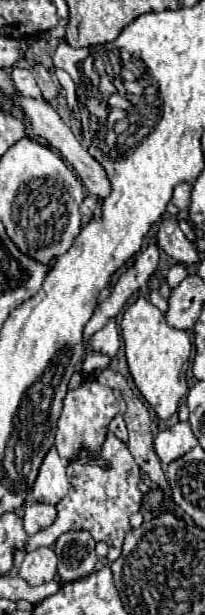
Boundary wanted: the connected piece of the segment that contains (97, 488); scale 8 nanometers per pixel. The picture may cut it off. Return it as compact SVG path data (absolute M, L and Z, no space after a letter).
M112 433L106 437L104 447L102 447L102 457L110 463L112 469L104 471L100 467L86 465L86 459L82 461L72 461L68 463L68 481L70 481L70 491L68 495L56 503L58 519L48 527L42 529L40 533L32 535L28 539L26 551L32 551L34 547L52 547L60 535L72 529L80 531L90 531L90 535L96 541L104 541L108 547L122 547L124 535L132 529L128 525L128 519L132 513L140 509L142 503L142 493L138 491L138 481L140 481L140 469L134 463L128 447L118 441Z

